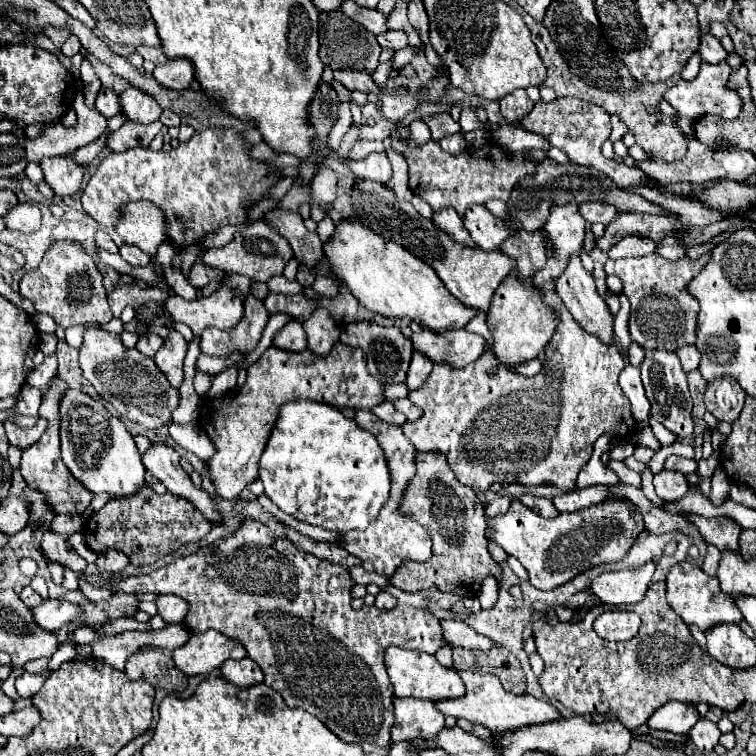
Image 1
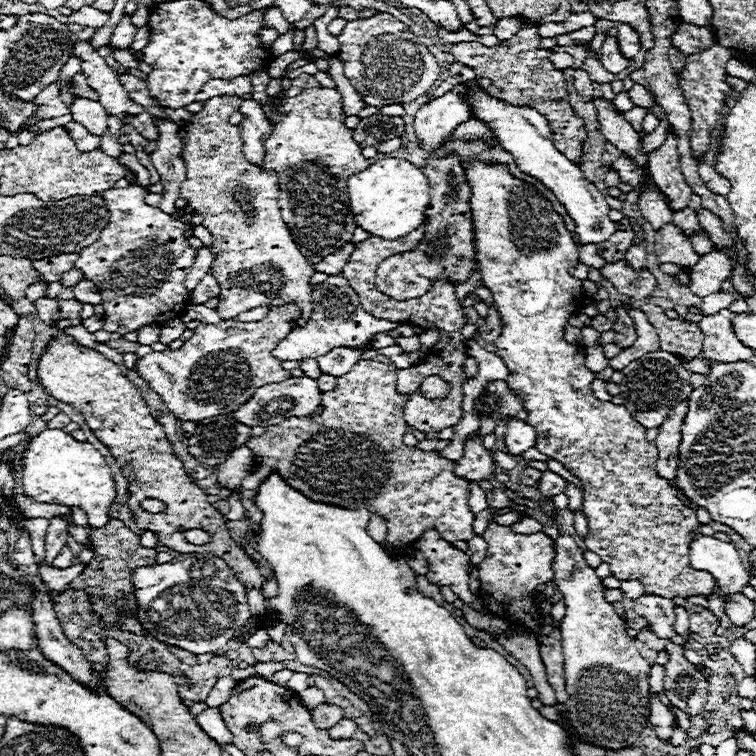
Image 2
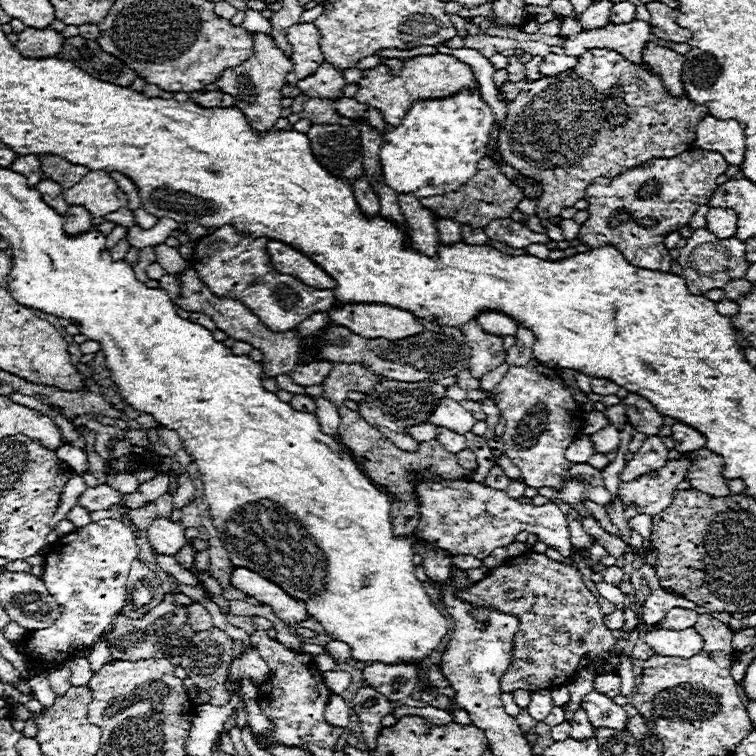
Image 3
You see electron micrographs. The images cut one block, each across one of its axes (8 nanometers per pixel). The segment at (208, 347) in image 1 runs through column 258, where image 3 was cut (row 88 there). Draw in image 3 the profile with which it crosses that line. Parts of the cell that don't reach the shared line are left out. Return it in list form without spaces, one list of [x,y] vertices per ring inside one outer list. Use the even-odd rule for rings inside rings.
[[[322,62],[320,70],[316,70],[316,74],[310,74],[308,78],[298,82],[300,92],[304,92],[310,98],[340,98],[340,90],[346,84],[346,80],[342,78],[342,72],[328,64]]]

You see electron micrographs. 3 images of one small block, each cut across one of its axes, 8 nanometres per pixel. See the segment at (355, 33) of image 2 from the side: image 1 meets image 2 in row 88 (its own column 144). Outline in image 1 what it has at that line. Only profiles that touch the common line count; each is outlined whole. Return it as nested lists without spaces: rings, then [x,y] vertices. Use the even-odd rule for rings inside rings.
[[[88,328],[80,346],[80,368],[100,398],[110,402],[122,416],[138,422],[142,428],[160,428],[168,424],[172,410],[178,406],[178,390],[168,384],[154,360],[136,348],[124,348],[118,334]]]

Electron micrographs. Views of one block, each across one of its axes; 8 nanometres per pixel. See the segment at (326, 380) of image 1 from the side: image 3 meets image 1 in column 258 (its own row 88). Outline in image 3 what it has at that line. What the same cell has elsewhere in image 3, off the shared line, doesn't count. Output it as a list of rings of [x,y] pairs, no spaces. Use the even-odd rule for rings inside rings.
[[[426,54],[426,56],[406,58],[402,72],[398,76],[392,76],[390,68],[384,64],[376,66],[372,70],[364,70],[362,78],[358,80],[358,92],[356,92],[354,100],[376,108],[382,114],[386,124],[400,126],[402,118],[406,116],[406,112],[410,110],[414,100],[446,98],[464,86],[466,88],[474,86],[474,74],[472,74],[470,66],[466,66],[464,62],[460,62],[448,54]]]

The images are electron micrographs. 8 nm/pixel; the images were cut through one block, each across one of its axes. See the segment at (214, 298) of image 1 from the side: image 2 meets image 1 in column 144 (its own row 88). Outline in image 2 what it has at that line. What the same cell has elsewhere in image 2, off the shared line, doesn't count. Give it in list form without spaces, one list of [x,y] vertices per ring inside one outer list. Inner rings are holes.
[[[308,88],[298,96],[286,98],[278,110],[286,112],[286,118],[280,124],[274,124],[274,130],[264,142],[264,162],[266,170],[276,170],[278,188],[280,188],[280,210],[282,218],[290,228],[290,234],[296,244],[300,244],[300,252],[304,256],[328,256],[334,254],[340,246],[352,240],[352,232],[356,230],[356,220],[348,202],[346,182],[352,174],[364,170],[368,166],[362,156],[362,148],[352,140],[352,130],[344,126],[344,110],[342,98],[336,88]]]

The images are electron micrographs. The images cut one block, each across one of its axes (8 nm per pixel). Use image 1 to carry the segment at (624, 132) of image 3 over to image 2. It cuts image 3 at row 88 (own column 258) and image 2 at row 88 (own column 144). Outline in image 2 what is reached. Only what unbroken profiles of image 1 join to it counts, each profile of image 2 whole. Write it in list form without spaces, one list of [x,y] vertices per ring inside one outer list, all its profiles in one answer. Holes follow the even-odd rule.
[[[576,70],[574,88],[576,88],[576,94],[582,98],[582,102],[590,102],[592,100],[592,80],[584,70]]]

